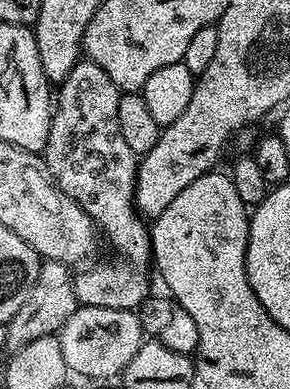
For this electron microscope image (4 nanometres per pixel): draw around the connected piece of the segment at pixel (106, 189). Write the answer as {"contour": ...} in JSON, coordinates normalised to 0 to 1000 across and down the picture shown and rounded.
{"contour":[[[310,154],[262,159],[228,206],[200,213],[169,360],[141,404],[207,488],[303,550],[352,609],[359,602],[410,650],[414,674],[303,681],[286,689],[303,694],[255,707],[262,779],[476,799],[507,766],[507,684],[514,694],[528,674],[521,596],[466,527],[472,401],[417,350],[403,308],[414,239],[362,175]]]}

